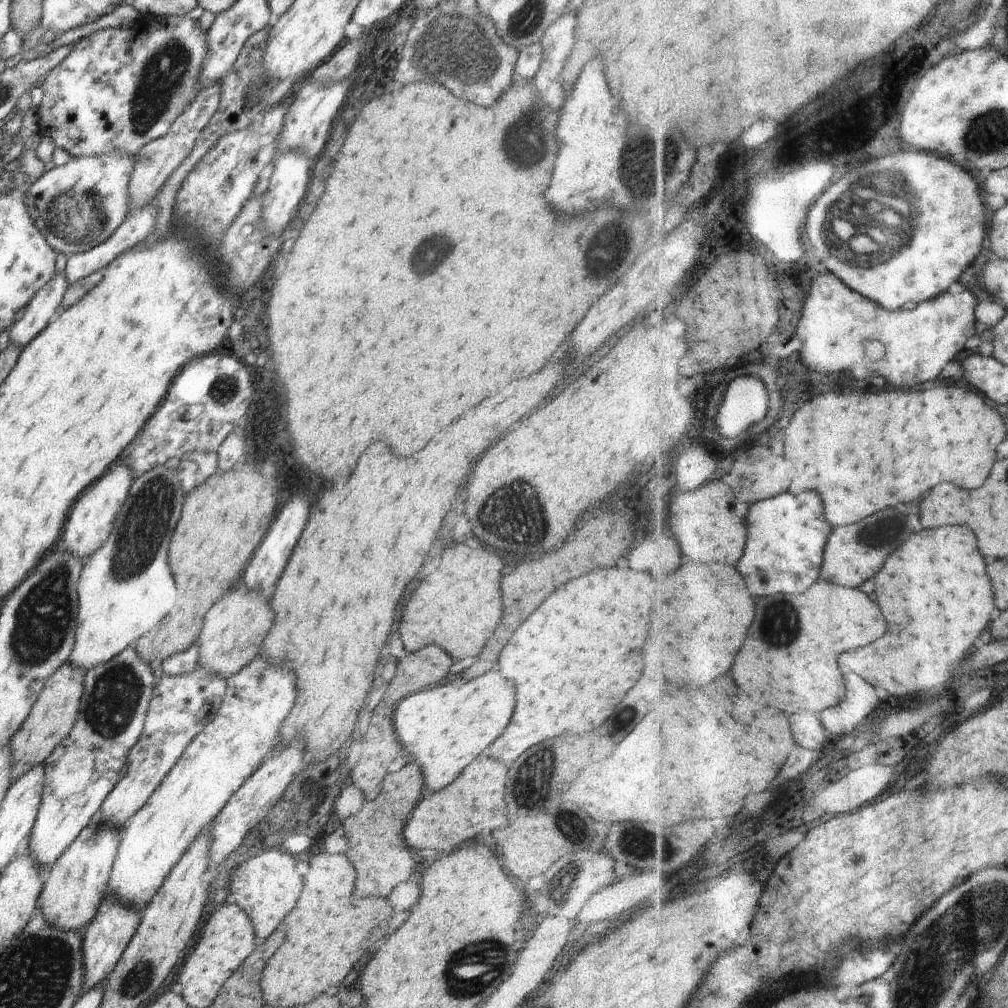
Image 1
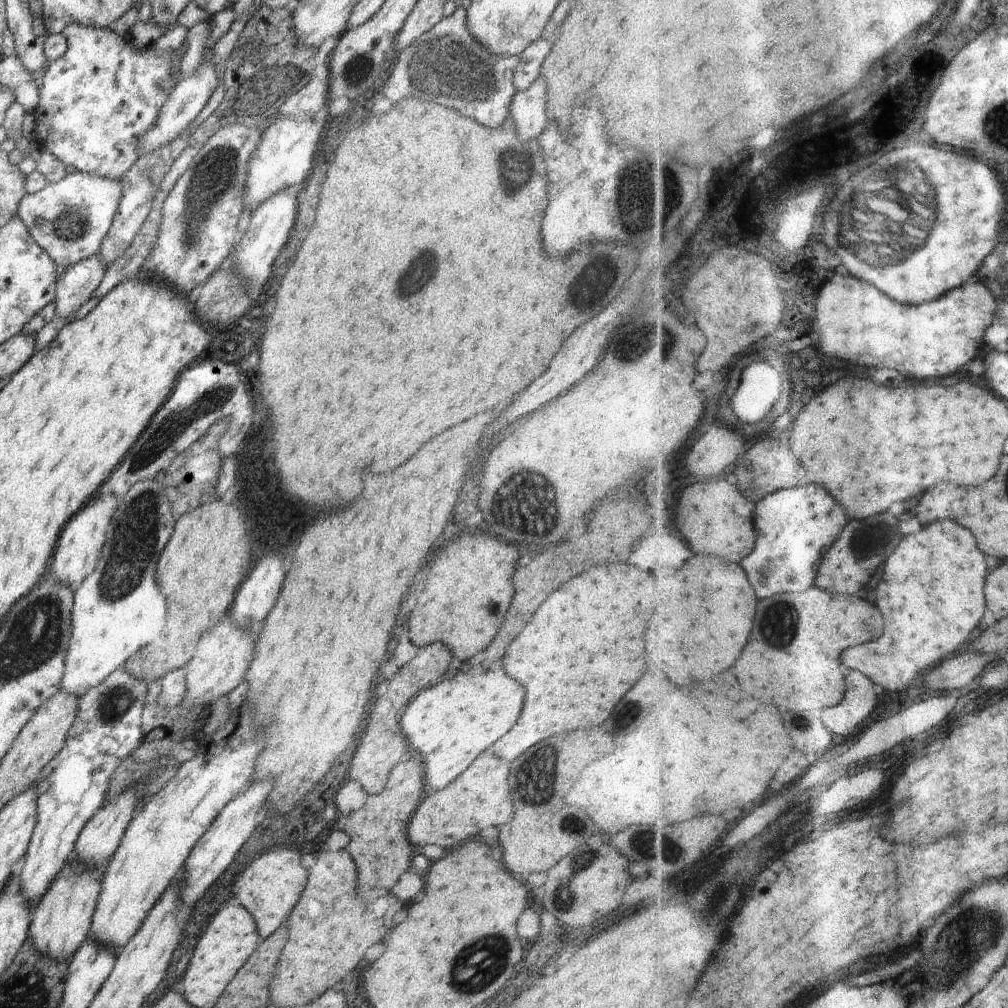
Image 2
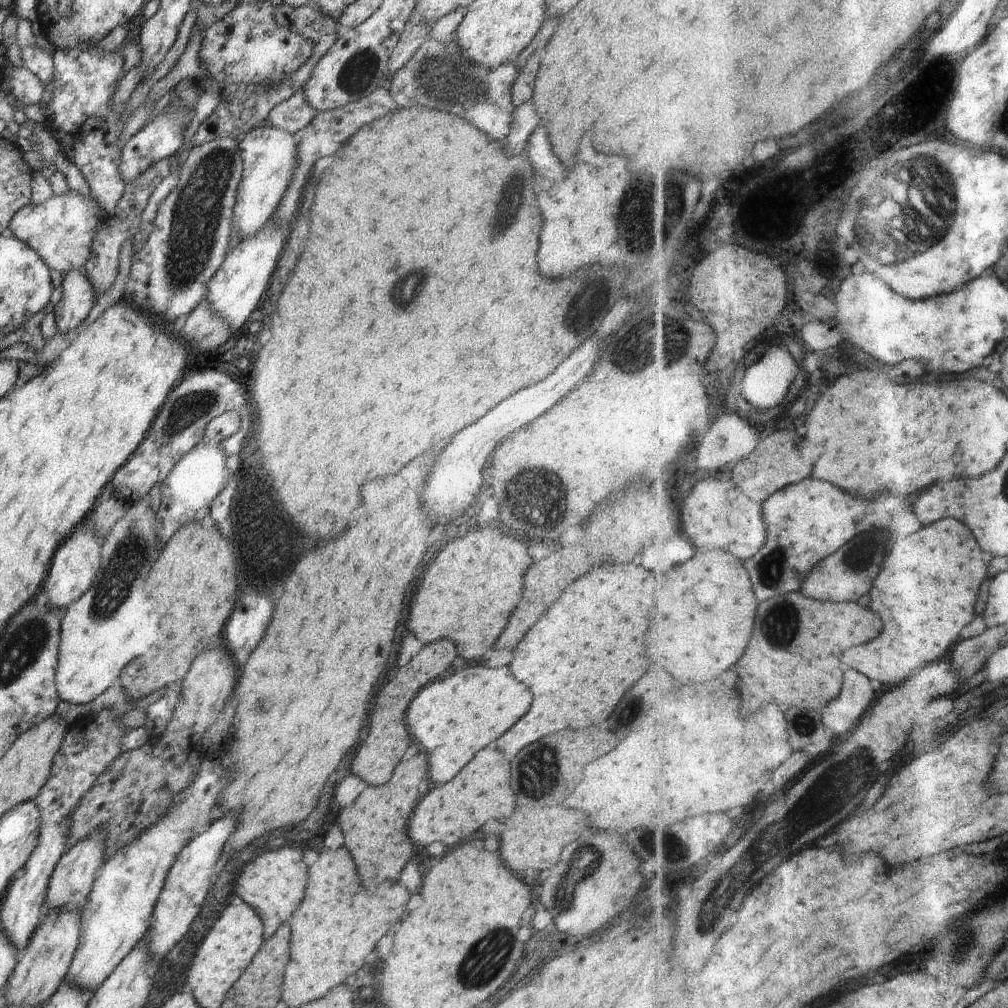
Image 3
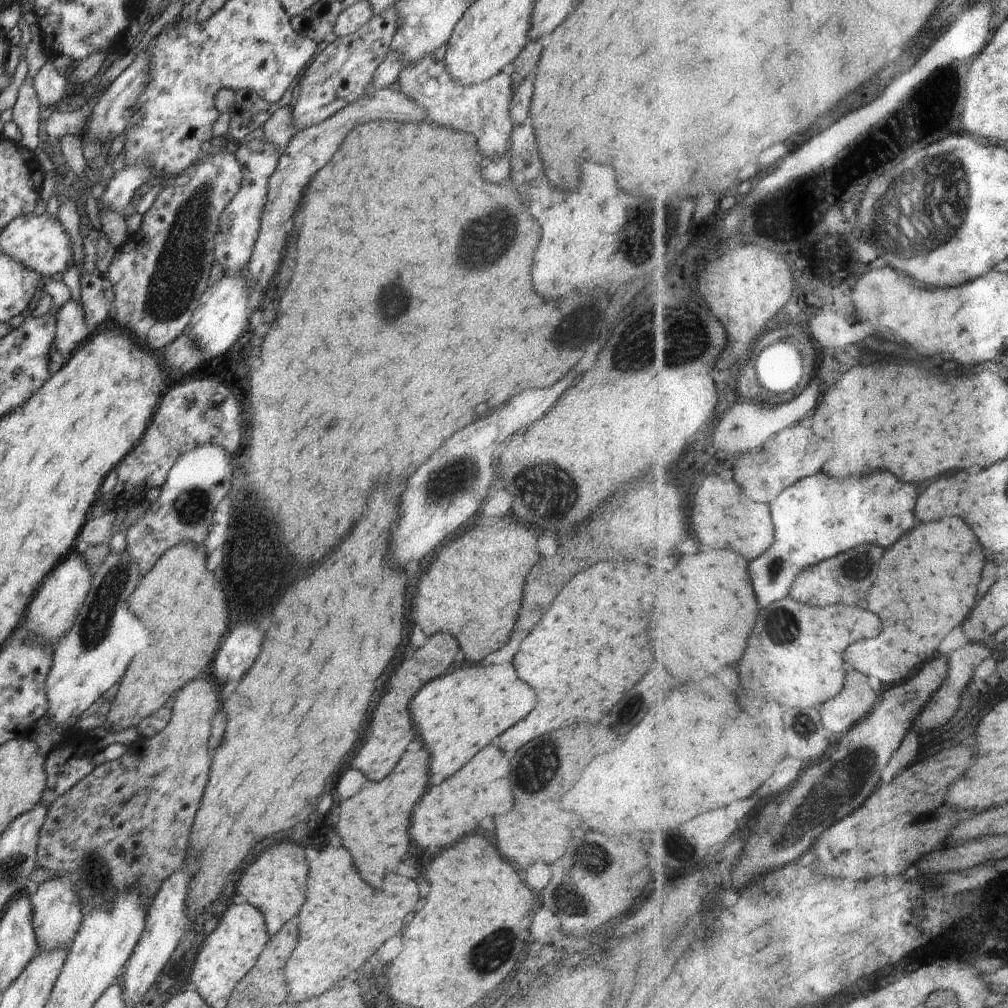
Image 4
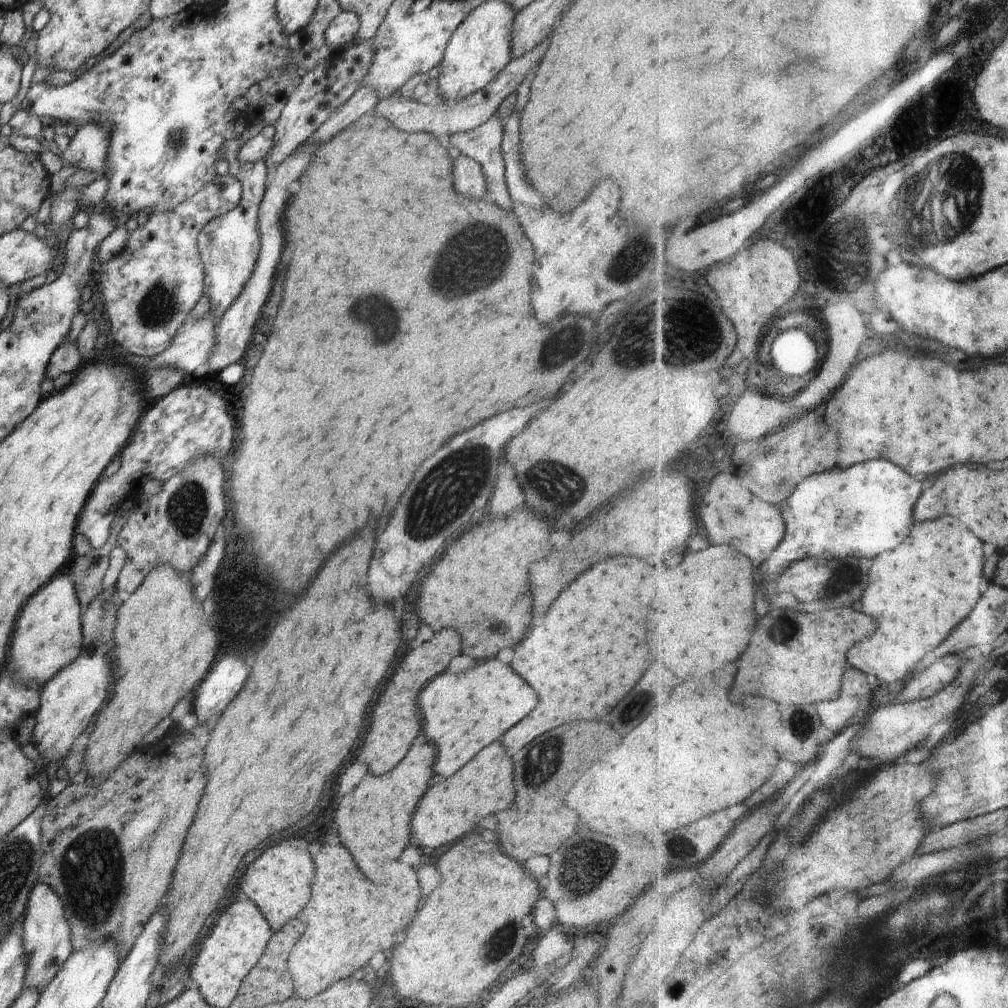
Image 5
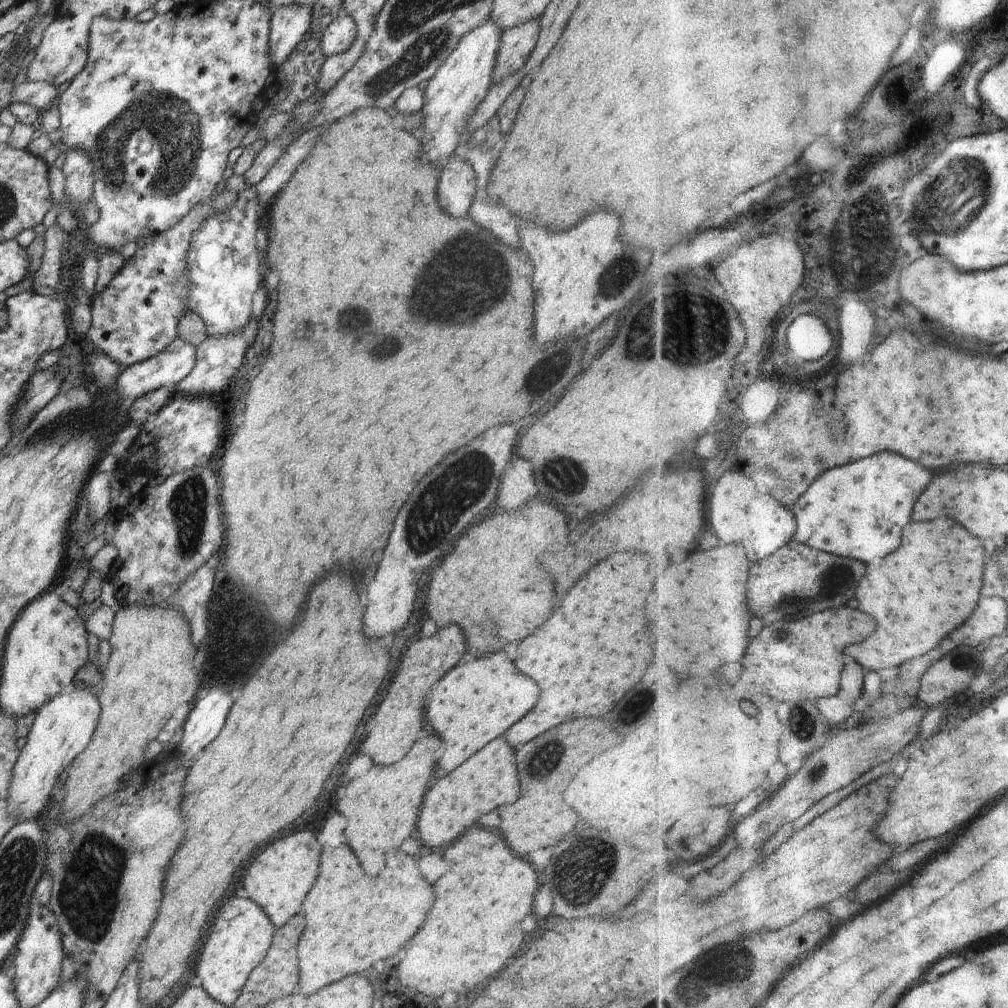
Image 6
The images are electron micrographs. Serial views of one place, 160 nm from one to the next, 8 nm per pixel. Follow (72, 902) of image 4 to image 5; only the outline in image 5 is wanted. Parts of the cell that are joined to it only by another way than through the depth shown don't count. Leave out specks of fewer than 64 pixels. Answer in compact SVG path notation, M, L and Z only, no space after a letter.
M37 883L31 890L22 916L23 947L27 956L24 973L24 989L41 993L61 971L63 964L73 953L72 934L66 922L60 897L47 884Z

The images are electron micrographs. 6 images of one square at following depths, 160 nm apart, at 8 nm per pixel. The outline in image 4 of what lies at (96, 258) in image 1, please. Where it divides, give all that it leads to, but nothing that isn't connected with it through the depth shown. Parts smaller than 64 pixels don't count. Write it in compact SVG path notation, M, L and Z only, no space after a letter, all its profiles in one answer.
M72 299L53 312L57 320L54 348L68 360L91 333L85 323L83 308Z

